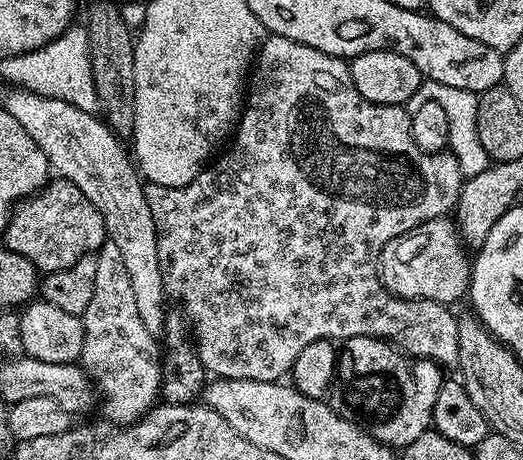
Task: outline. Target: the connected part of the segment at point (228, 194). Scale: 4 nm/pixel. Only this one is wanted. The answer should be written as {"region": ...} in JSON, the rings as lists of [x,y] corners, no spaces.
{"region":[[[269,35],[261,44],[248,76],[247,94],[243,99],[240,120],[228,144],[229,152],[226,155],[218,154],[187,185],[164,187],[158,183],[149,183],[145,187],[145,196],[150,209],[153,210],[157,230],[159,261],[166,296],[173,298],[174,295],[181,302],[177,303],[188,320],[191,332],[193,331],[191,339],[195,344],[197,357],[210,376],[218,379],[275,383],[292,372],[295,357],[299,357],[299,353],[303,353],[303,349],[307,349],[311,341],[347,341],[351,337],[364,335],[386,340],[415,359],[432,359],[445,369],[457,364],[458,316],[453,316],[449,312],[452,310],[444,303],[397,298],[381,284],[381,274],[377,272],[377,262],[381,259],[383,245],[427,221],[448,216],[457,206],[463,182],[459,161],[452,153],[429,155],[419,149],[419,145],[415,145],[415,137],[411,137],[411,115],[405,110],[404,106],[375,104],[365,100],[352,83],[350,64],[346,60],[323,53],[319,49],[311,49],[311,45],[291,41],[291,37]]]}

